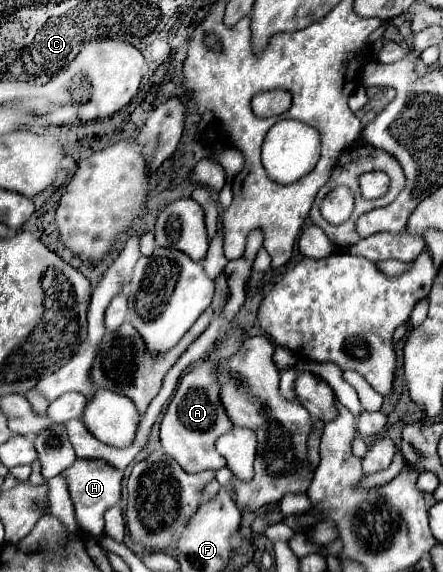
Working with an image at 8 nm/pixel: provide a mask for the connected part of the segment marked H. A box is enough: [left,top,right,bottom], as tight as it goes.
[61,458,123,536]

